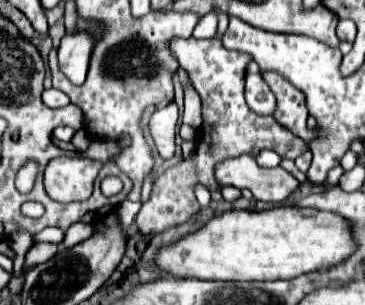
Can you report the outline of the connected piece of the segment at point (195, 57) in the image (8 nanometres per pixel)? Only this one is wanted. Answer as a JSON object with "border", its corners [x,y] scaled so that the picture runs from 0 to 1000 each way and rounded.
{"border":[[[479,125],[463,144],[468,177],[490,203],[496,223],[507,223],[523,249],[523,269],[551,315],[556,334],[556,407],[540,426],[540,511],[523,531],[496,531],[490,544],[463,551],[441,584],[425,590],[414,643],[403,662],[392,662],[392,682],[375,702],[375,741],[392,767],[441,761],[474,734],[496,734],[518,721],[540,689],[545,662],[529,636],[529,610],[540,597],[578,616],[605,616],[605,603],[584,577],[584,551],[595,531],[655,511],[655,505],[693,505],[704,511],[710,492],[737,485],[753,492],[770,518],[808,525],[830,498],[847,492],[847,472],[808,446],[803,433],[786,433],[786,420],[764,413],[764,400],[748,380],[710,380],[688,367],[688,354],[671,334],[666,315],[666,269],[671,269],[671,230],[688,203],[688,184],[622,164],[605,151],[600,125],[573,131],[534,131],[534,125]]]}

